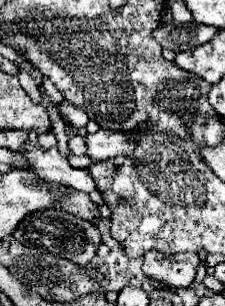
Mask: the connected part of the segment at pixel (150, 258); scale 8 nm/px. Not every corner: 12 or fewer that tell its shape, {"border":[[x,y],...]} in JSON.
{"border":[[196,253],[144,255],[142,271],[166,287],[190,287]]}

